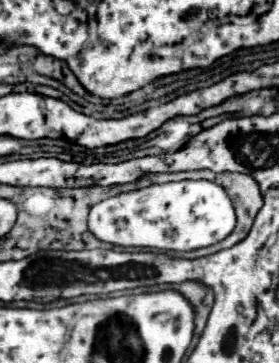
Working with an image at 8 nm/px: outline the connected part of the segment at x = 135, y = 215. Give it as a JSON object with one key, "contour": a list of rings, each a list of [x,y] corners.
{"contour":[[[210,180],[154,184],[106,198],[90,208],[90,232],[108,244],[158,250],[196,250],[224,240],[236,224],[234,208],[222,186]]]}

